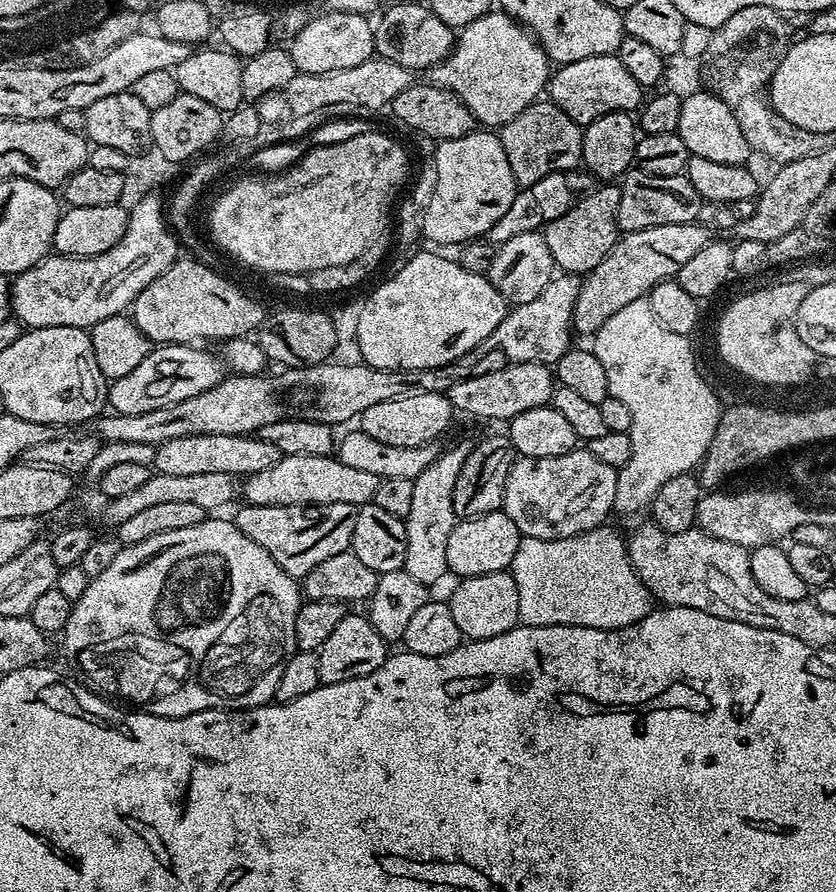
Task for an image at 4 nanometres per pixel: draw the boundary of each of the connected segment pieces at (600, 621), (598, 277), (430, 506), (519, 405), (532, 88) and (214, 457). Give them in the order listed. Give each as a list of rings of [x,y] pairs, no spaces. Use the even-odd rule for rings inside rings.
[[[601,526],[570,538],[547,540],[523,537],[512,559],[511,574],[518,586],[518,614],[520,624],[534,626],[582,626],[583,628],[625,628],[637,624],[654,611],[654,597],[648,587],[638,578],[628,557],[625,537],[619,536],[609,526]]]
[[[704,222],[690,224],[671,224],[670,226],[646,226],[646,230],[634,230],[623,233],[616,244],[594,266],[594,270],[583,277],[580,293],[574,306],[573,329],[577,333],[594,334],[610,318],[610,314],[618,314],[622,306],[630,306],[630,302],[645,299],[652,288],[675,277],[702,246],[710,242],[708,228]]]
[[[456,444],[453,448],[448,448],[437,455],[434,462],[430,462],[430,466],[426,466],[426,470],[422,470],[422,474],[418,474],[418,478],[412,481],[414,486],[414,494],[410,505],[410,514],[404,519],[406,526],[406,562],[404,563],[404,571],[410,574],[410,578],[418,578],[418,582],[429,586],[435,586],[443,576],[449,575],[448,563],[446,562],[446,542],[450,542],[450,534],[452,527],[458,522],[458,517],[454,514],[454,482],[458,482],[458,473],[462,471],[462,462],[466,462],[469,445]]]
[[[518,362],[517,364],[504,364],[498,370],[490,370],[478,378],[466,378],[462,382],[454,382],[446,393],[448,401],[452,404],[457,413],[465,412],[468,416],[477,416],[480,420],[501,420],[507,422],[518,414],[526,414],[526,410],[543,408],[551,405],[552,394],[558,387],[554,379],[554,372],[547,364],[538,362]]]
[[[499,10],[459,29],[452,52],[430,69],[431,83],[450,90],[472,111],[477,122],[492,130],[537,103],[549,79],[550,61],[544,47],[524,25]]]
[[[194,434],[174,438],[159,445],[156,450],[154,468],[162,474],[230,474],[237,478],[253,476],[258,470],[274,466],[281,458],[274,442],[261,440],[259,435],[231,436],[230,434]]]

